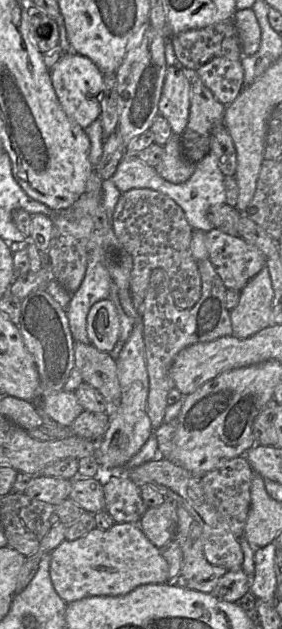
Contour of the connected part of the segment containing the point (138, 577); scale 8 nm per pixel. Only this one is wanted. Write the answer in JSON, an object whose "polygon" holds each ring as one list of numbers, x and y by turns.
{"polygon":[[114,523,107,530,94,528,77,540,63,540,50,554,53,587,67,604,86,597,122,596,141,585,169,582,167,561,139,524]]}

